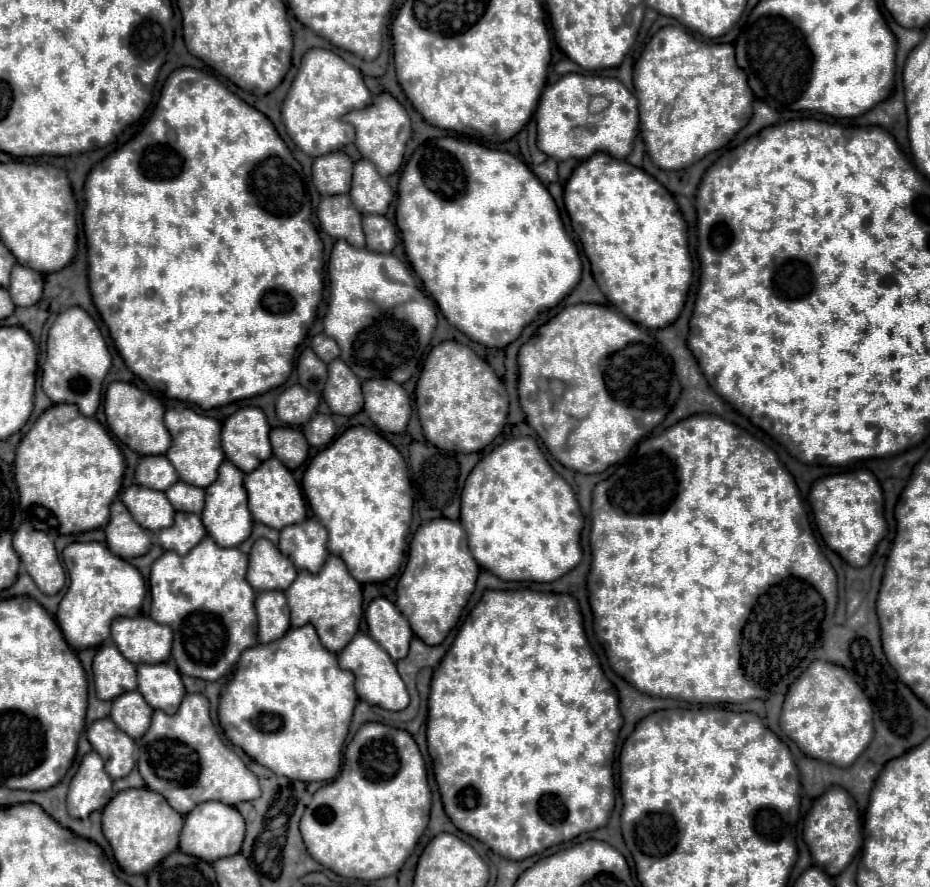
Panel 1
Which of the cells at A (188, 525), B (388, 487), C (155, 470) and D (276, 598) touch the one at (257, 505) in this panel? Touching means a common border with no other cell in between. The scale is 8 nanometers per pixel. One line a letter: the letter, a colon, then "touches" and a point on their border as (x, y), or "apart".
A: apart
B: touches (304, 497)
C: apart
D: apart

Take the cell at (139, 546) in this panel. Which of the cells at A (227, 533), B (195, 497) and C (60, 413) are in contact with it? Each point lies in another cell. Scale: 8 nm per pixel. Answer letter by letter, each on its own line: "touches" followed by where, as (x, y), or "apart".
A: apart
B: apart
C: touches (110, 512)

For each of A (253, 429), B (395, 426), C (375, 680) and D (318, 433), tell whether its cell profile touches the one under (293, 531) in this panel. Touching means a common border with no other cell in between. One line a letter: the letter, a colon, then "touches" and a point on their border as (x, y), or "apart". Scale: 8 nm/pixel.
A: apart
B: apart
C: apart
D: apart

